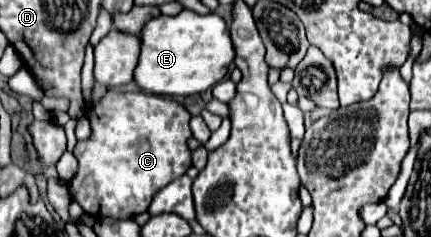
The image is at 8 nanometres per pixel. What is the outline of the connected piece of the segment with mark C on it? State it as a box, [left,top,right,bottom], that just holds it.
[69,91,193,219]

